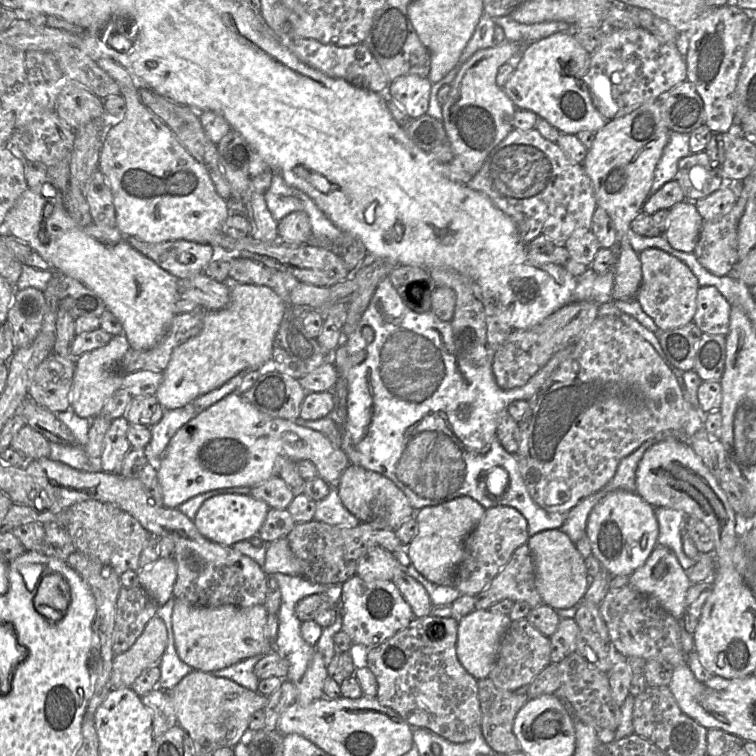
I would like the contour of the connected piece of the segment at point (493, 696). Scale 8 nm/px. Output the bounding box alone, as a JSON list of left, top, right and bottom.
[477,677,528,754]

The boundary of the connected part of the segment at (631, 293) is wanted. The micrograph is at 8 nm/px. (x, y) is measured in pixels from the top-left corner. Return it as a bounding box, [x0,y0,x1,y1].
[613,241,642,299]

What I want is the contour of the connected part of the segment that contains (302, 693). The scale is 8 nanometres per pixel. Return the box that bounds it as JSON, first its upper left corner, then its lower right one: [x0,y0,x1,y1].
[297,650,328,706]

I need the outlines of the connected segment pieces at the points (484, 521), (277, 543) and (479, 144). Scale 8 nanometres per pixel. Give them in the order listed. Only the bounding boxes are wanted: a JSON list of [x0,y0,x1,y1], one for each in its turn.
[[453,505,528,596],[263,536,302,576],[442,40,530,175]]

